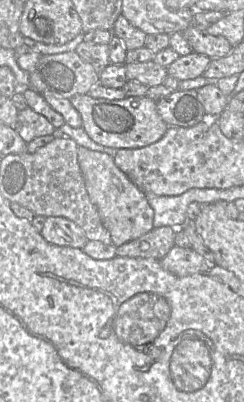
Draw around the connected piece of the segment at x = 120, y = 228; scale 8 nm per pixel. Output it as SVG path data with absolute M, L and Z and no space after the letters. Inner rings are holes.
M78 146L78 162L90 200L96 206L115 247L137 239L154 228L154 210L146 195L116 166L113 157Z

